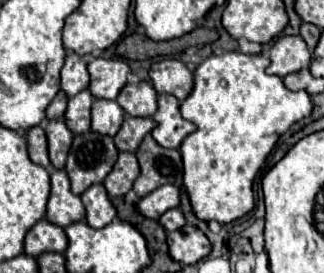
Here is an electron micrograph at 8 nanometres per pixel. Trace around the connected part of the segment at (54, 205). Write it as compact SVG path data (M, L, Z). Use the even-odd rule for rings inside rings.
M57 169L51 175L51 195L47 203L47 221L67 227L85 217L85 207L79 195L69 187L69 177L65 169Z

